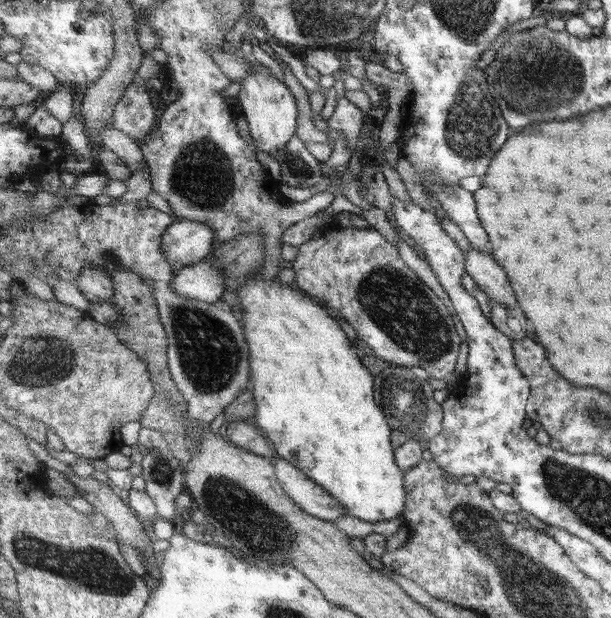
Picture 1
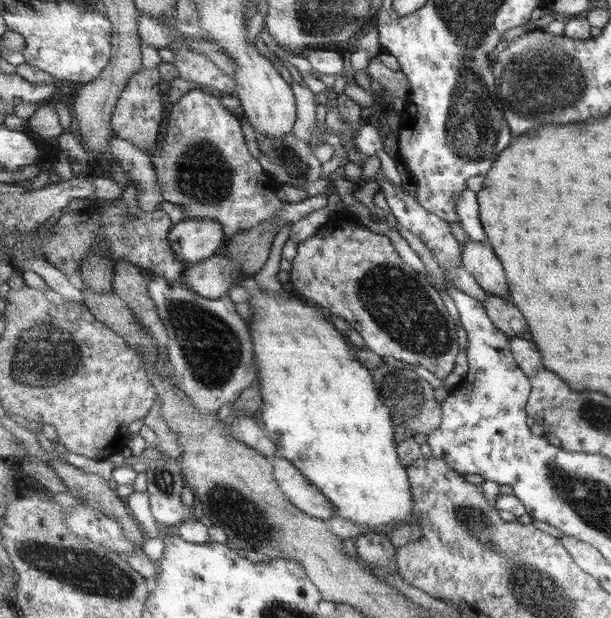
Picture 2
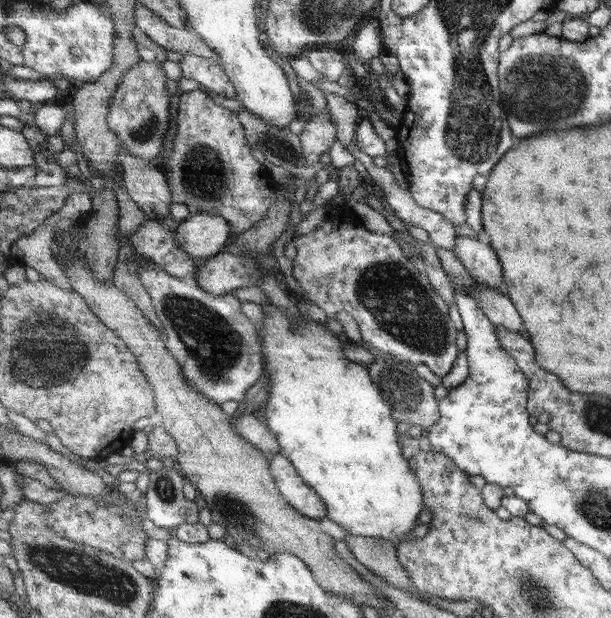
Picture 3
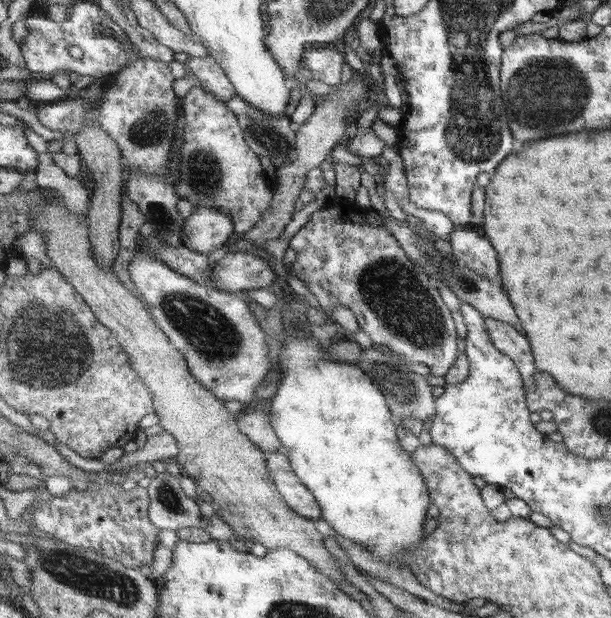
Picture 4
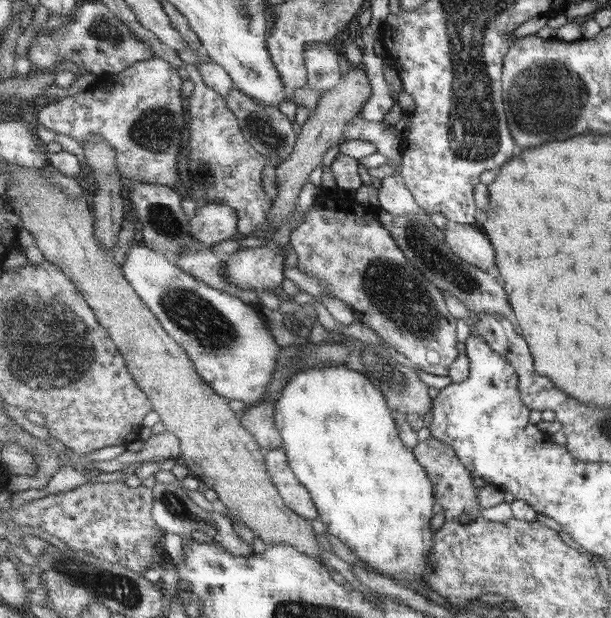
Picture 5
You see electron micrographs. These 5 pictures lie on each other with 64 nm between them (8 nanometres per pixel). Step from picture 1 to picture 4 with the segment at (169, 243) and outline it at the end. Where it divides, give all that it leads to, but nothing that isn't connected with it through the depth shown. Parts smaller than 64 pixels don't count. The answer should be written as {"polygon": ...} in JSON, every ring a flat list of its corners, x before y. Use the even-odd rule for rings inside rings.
{"polygon":[[196,207,183,226,185,247,211,254,229,242,235,234,234,219,217,208]]}

